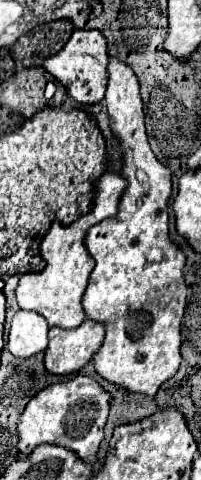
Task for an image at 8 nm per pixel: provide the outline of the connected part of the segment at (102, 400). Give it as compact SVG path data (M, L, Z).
M78 378L62 384L52 384L38 392L24 408L18 422L18 450L30 454L40 444L56 444L72 450L80 460L90 462L96 456L98 446L104 438L104 424L108 418L110 396L100 388L98 382L88 380L78 384Z

